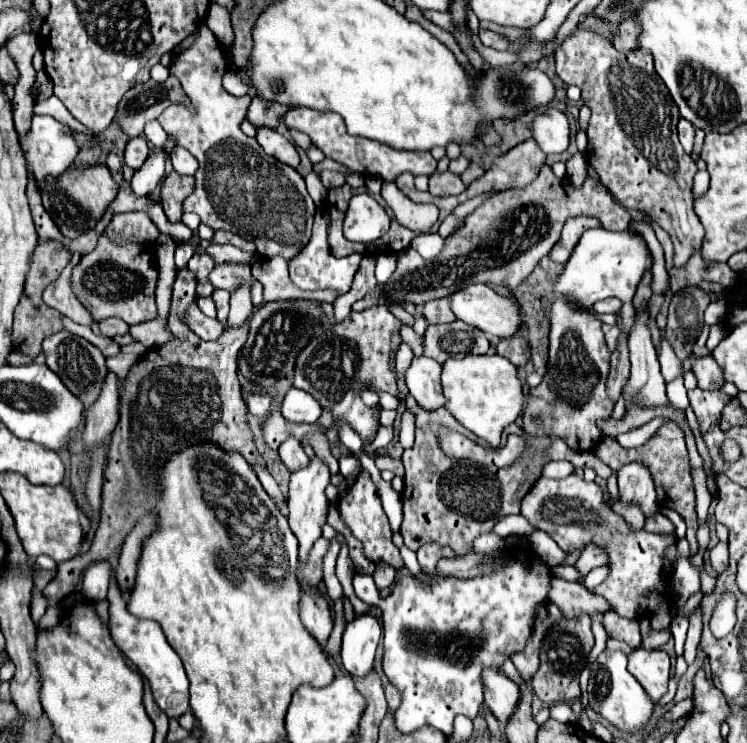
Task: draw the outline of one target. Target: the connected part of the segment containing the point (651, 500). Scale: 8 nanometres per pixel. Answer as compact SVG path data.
M628 463L618 473L618 489L620 501L626 505L638 505L644 517L658 513L656 491L650 477L650 471L640 463Z

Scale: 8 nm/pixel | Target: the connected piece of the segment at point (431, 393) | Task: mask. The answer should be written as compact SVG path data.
M418 357L406 371L406 385L410 395L418 401L418 405L426 411L436 411L446 405L440 385L442 365L428 357Z

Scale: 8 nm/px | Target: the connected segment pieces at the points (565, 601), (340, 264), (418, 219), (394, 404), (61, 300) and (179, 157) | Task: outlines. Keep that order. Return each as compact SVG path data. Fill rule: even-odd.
M556 577L552 579L552 589L548 599L560 607L564 619L576 619L582 613L586 615L606 613L612 609L608 607L606 599L600 599L600 595L594 595L582 583L570 583Z
M318 211L314 217L314 227L312 227L312 239L310 243L296 255L290 263L290 279L294 285L306 291L316 291L316 289L332 289L338 295L344 295L350 291L354 273L358 271L362 255L354 253L348 257L332 257L330 247L328 247L328 213Z
M384 183L382 185L382 197L392 207L398 223L412 229L412 231L426 233L432 229L432 225L438 219L438 207L436 205L424 205L424 203L410 201L396 187L396 183Z
M368 387L368 389L374 391L374 393L378 393L378 397L380 397L380 405L382 405L384 409L398 409L398 399L396 399L394 395L384 393L384 391L376 391L376 387Z
M74 253L70 265L62 271L62 275L44 291L44 303L54 307L56 311L60 311L62 315L70 317L74 323L80 323L80 325L92 325L94 319L92 315L88 315L88 311L80 305L80 301L76 299L76 295L72 293L72 287L70 287L70 271L72 267L80 261L80 253Z
M177 147L170 155L170 160L176 173L194 175L199 167L198 161L182 147Z

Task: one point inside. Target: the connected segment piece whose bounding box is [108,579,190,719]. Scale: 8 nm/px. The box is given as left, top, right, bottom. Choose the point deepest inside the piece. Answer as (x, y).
(143, 642)

